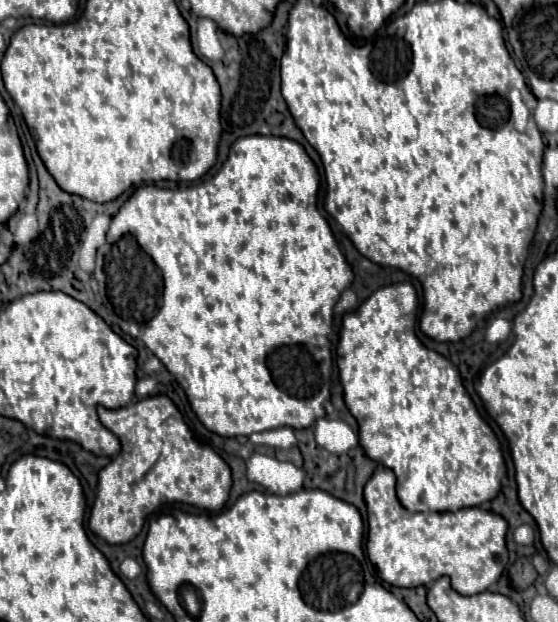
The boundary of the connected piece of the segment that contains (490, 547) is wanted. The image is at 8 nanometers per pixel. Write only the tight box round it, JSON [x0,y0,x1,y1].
[364,469,508,595]

